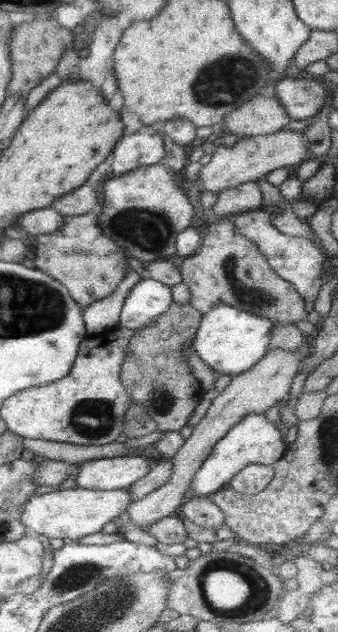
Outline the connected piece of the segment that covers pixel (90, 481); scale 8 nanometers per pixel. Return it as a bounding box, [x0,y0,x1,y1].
[69,455,151,490]

